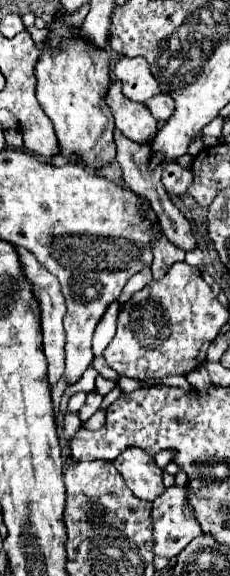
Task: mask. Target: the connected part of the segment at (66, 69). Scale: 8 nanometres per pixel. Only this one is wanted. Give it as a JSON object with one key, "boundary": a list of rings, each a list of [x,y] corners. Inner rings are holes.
{"boundary":[[[54,21],[50,25],[50,45],[60,45],[60,51],[44,51],[38,65],[36,65],[36,79],[38,79],[38,87],[36,87],[36,97],[40,107],[44,109],[44,113],[48,115],[48,119],[54,125],[54,133],[58,139],[58,149],[60,155],[70,157],[76,155],[84,167],[88,169],[100,169],[110,165],[116,159],[116,147],[114,147],[114,119],[112,119],[112,111],[106,105],[106,91],[110,87],[110,61],[108,61],[108,53],[106,51],[88,51],[88,43],[84,43],[84,39],[80,39],[80,29],[76,29],[76,39],[64,39],[68,27],[62,27],[58,21]]]}

